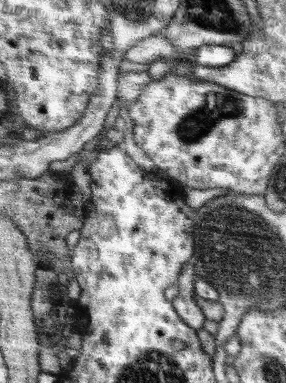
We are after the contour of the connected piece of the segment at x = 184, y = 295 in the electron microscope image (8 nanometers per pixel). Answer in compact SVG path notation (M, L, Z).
M191 262L186 264L185 269L182 270L181 278L176 282L179 288L178 295L174 298L174 306L177 307L177 313L181 315L190 327L196 331L200 331L203 328L205 315L204 311L197 305L196 295L194 292L195 268Z

